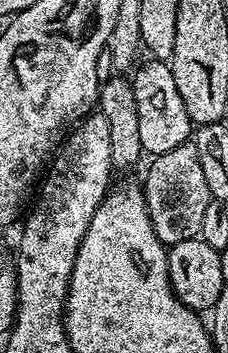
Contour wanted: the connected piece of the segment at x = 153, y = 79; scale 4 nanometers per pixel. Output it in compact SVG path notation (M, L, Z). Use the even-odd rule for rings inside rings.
M165 61L148 62L132 72L131 82L135 89L135 105L139 105L141 150L154 156L162 155L167 153L167 149L175 149L179 145L190 142L195 124L189 120L187 108L183 105L183 97L179 97L179 88L175 85L172 66Z

